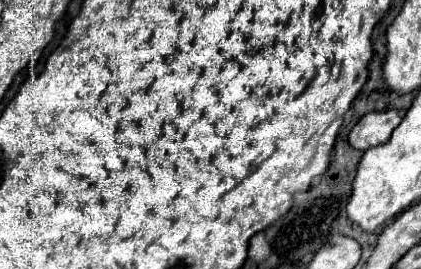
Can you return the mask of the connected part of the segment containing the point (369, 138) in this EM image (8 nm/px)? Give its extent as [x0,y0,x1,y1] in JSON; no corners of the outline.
[349,109,401,151]

